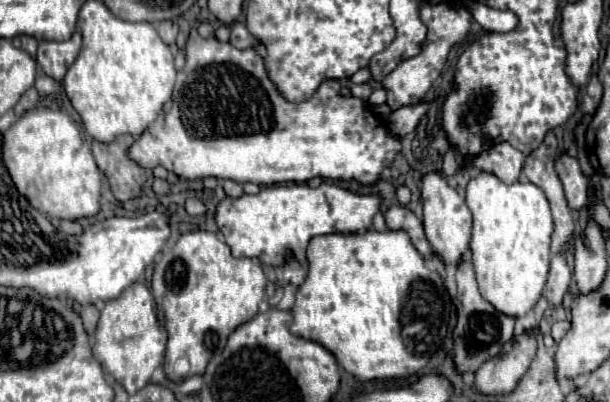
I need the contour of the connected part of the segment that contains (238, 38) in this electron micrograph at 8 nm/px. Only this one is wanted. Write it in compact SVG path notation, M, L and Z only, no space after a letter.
M232 23L230 43L236 45L236 49L248 49L248 47L260 45L260 41L258 41L254 35L250 35L250 31L246 29L244 23Z

